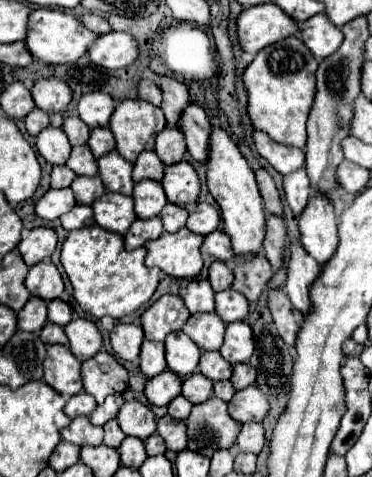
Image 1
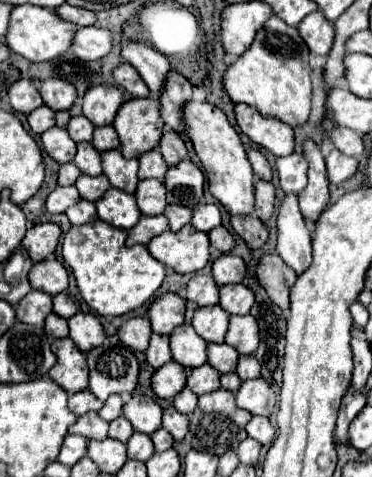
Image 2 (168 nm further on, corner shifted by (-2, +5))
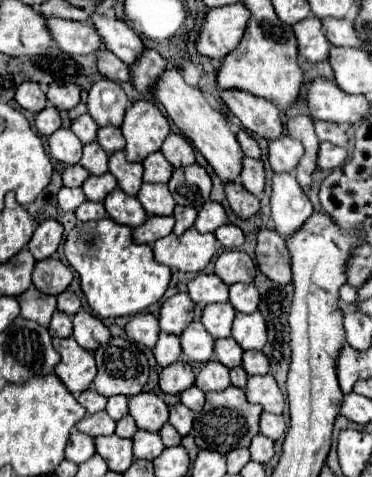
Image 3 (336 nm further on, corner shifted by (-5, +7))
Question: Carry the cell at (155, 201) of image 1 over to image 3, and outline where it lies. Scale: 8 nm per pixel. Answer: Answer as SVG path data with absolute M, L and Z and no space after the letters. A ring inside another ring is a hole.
M142 184L138 200L152 216L172 216L174 212L174 198L166 184Z

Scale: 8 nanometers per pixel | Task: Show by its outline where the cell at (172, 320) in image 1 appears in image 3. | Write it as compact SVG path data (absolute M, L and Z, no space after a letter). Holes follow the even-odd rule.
M174 294L160 308L160 328L168 334L180 334L194 318L194 302L190 296Z

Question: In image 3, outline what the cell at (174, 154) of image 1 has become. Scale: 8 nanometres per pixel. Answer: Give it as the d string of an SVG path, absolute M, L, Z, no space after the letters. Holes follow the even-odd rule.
M174 132L164 140L160 152L166 156L166 160L174 168L186 168L186 166L190 166L190 164L196 162L194 148L188 144L188 140L184 136L174 134Z

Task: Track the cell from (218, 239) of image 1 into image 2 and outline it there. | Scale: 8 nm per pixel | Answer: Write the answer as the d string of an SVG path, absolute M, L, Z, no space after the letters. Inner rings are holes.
M217 226L215 230L211 230L209 240L211 240L211 246L215 246L223 254L227 254L227 252L231 252L235 248L235 236L223 226Z

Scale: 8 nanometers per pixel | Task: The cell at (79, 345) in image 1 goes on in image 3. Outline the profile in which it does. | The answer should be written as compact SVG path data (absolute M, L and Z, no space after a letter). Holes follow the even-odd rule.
M80 310L74 316L74 340L90 352L94 352L98 346L106 344L110 340L110 330L92 314Z

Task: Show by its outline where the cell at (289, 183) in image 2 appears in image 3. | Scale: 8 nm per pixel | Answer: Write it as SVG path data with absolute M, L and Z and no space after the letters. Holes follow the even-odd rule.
M282 134L278 140L268 142L268 162L274 172L292 172L302 152L302 144L288 134Z

